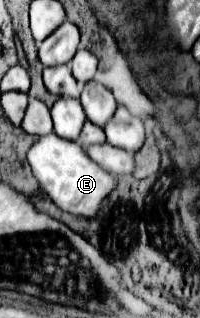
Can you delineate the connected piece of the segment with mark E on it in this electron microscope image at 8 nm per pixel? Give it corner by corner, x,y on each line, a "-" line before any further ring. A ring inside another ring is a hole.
57,134
39,136
27,152
27,162
43,192
61,210
77,216
95,216
95,212
101,208
101,202
115,188
115,176
111,176
99,164
95,164
77,142
59,138

